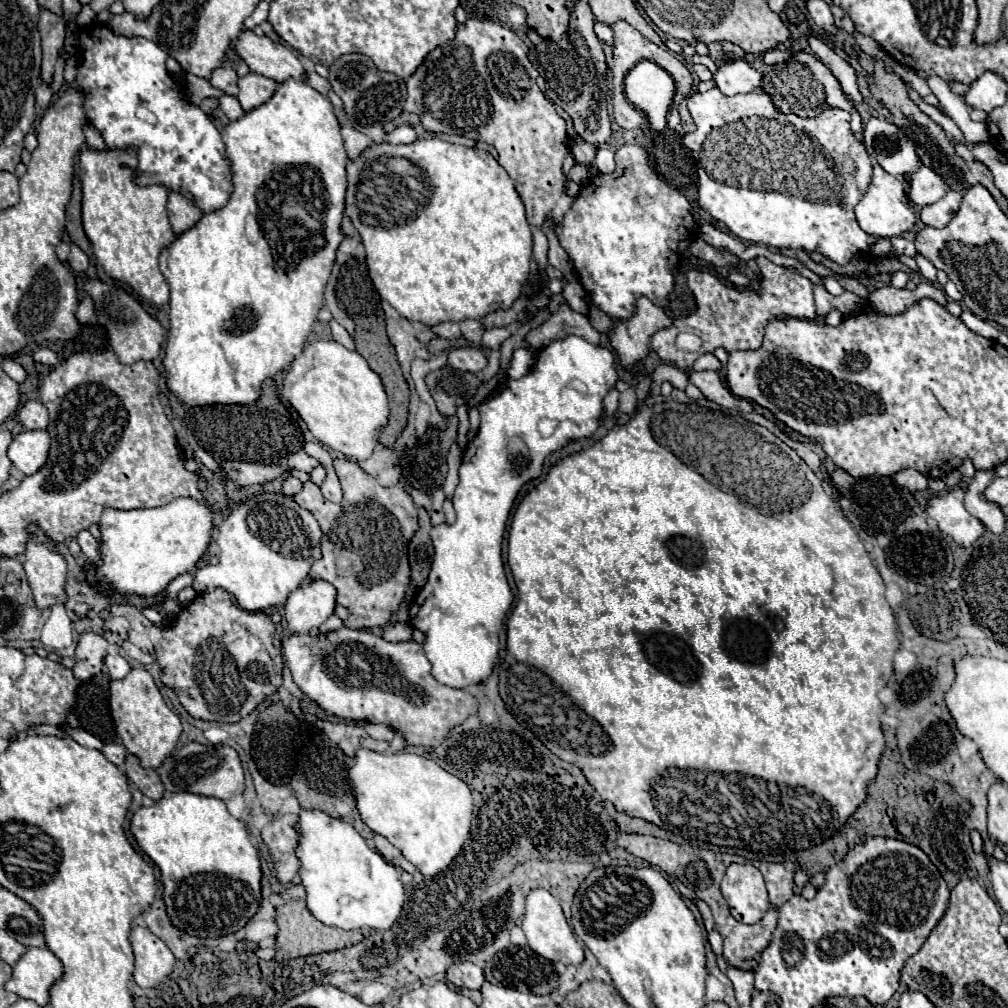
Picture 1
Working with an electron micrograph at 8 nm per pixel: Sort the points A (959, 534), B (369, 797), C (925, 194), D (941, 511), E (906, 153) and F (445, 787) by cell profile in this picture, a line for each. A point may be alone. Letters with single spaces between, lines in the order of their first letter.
A D
B F
C
E

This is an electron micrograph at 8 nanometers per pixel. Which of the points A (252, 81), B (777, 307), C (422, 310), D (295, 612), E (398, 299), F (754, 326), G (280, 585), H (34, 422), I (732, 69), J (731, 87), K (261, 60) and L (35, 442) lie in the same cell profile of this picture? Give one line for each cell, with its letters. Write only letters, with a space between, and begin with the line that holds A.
A
B F
C E
D
G
H
I J
K
L

